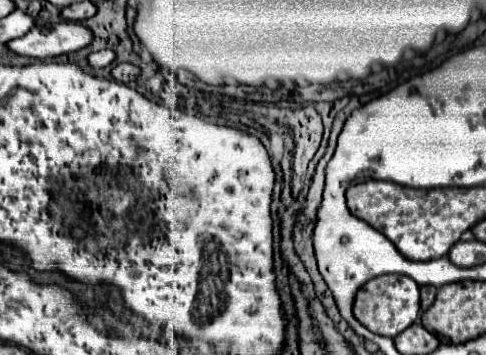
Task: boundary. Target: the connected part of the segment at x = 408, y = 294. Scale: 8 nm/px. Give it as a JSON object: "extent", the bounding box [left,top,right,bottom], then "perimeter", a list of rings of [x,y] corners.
{"extent":[353,275,419,337],"perimeter":[[[399,275],[397,279],[375,277],[357,291],[355,303],[353,303],[353,315],[371,333],[377,333],[383,337],[395,337],[401,331],[405,331],[409,325],[413,325],[419,317],[419,285],[405,275]]]}

